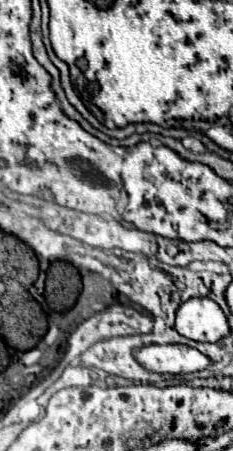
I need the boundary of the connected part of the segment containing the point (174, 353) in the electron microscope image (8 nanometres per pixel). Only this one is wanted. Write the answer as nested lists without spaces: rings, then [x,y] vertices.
[[[149,344],[135,350],[135,360],[159,374],[187,374],[209,366],[209,358],[183,344]]]

